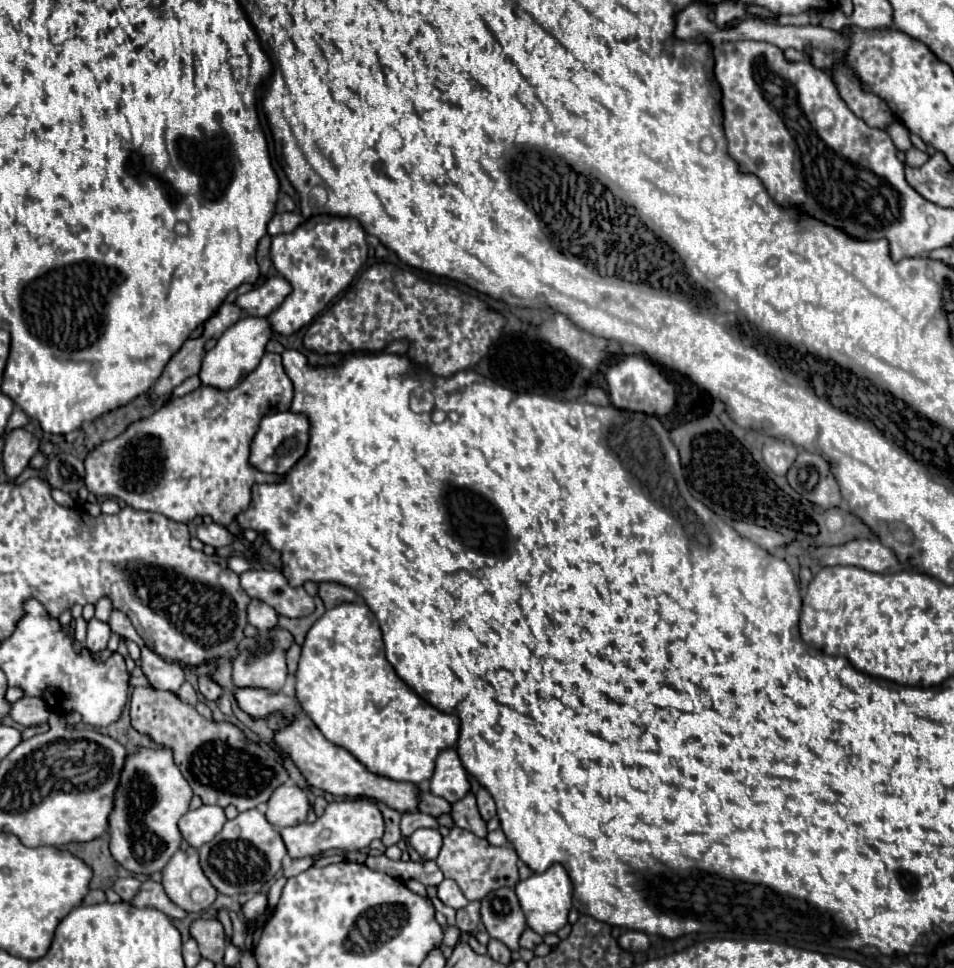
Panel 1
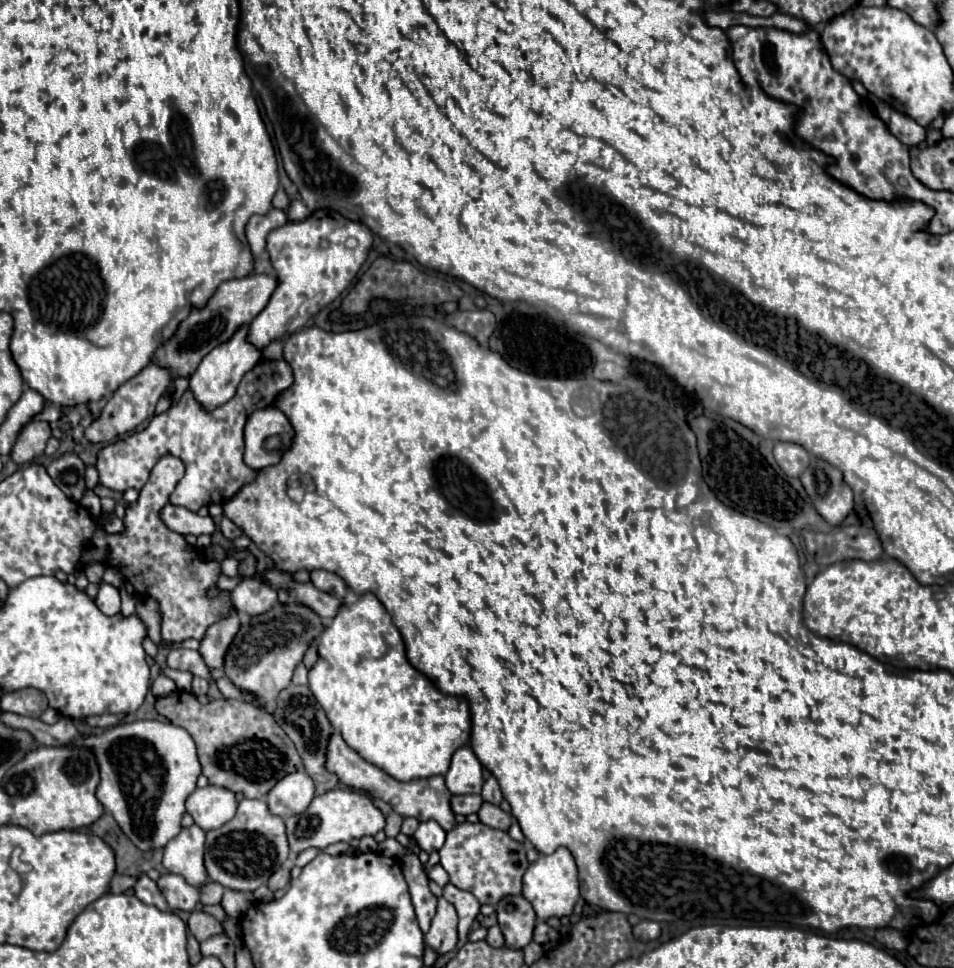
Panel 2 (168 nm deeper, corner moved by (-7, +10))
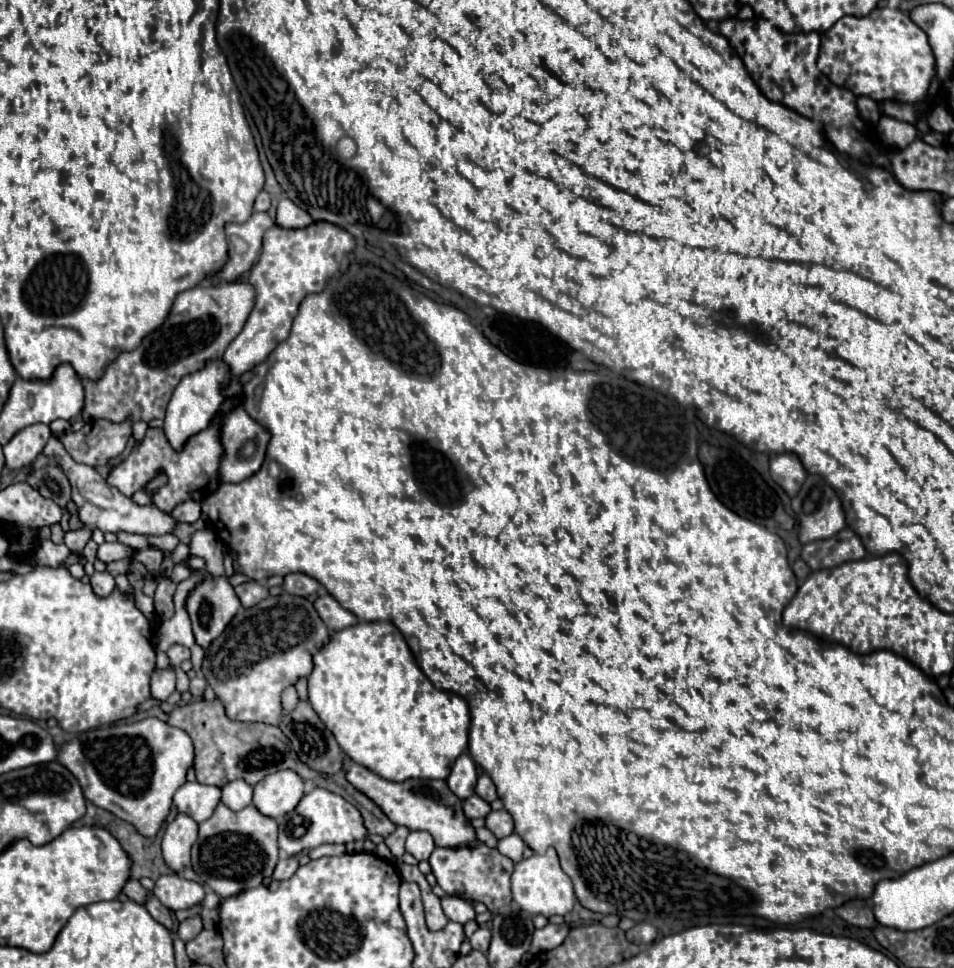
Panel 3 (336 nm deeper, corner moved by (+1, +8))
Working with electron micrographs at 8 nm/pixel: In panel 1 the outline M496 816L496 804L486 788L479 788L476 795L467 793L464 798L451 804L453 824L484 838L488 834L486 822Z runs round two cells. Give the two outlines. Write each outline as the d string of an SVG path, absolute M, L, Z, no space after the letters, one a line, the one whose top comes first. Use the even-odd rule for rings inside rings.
M479 788L476 793L476 804L479 815L485 823L496 816L496 804L486 788Z
M471 792L451 804L450 817L455 826L469 830L477 837L484 838L488 834L486 823L481 819L477 809L476 795Z

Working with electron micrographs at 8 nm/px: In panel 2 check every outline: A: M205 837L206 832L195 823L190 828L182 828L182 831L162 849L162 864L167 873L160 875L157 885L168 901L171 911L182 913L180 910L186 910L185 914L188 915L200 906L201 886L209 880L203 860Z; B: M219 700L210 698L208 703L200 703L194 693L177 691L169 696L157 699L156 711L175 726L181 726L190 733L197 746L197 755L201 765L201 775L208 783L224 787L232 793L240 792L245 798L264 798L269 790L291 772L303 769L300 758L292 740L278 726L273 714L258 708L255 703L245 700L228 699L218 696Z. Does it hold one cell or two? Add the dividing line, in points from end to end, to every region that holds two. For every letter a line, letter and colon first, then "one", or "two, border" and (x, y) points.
A: two, border (167, 873), (178, 873), (191, 885), (195, 885), (199, 889)
B: one

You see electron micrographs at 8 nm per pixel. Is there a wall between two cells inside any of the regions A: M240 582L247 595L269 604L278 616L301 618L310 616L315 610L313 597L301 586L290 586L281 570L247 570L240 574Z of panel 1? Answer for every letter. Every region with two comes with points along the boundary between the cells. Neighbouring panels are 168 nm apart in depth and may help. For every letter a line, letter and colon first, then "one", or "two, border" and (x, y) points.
A: one

